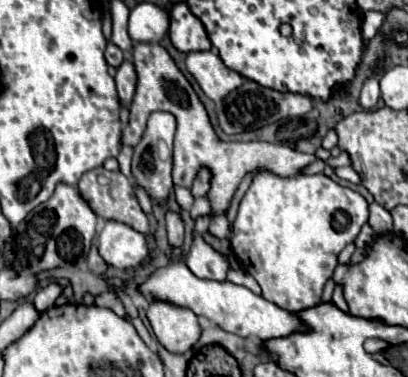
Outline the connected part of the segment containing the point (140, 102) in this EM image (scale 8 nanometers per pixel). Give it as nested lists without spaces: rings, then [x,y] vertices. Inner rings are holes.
[[[136,43],[132,61],[138,73],[138,83],[136,83],[136,93],[134,101],[130,105],[130,123],[126,129],[122,129],[122,143],[134,147],[140,143],[144,135],[146,121],[152,111],[166,111],[176,117],[176,137],[174,137],[174,171],[172,179],[174,185],[182,187],[192,187],[194,177],[202,167],[208,167],[212,171],[210,177],[210,189],[208,189],[208,201],[212,207],[212,215],[224,215],[228,211],[230,199],[234,191],[238,189],[242,177],[246,173],[260,173],[260,171],[270,171],[280,177],[292,177],[300,175],[304,167],[316,161],[316,155],[300,153],[284,145],[274,145],[266,141],[222,141],[218,139],[208,113],[198,99],[196,91],[188,83],[188,79],[182,75],[182,71],[176,67],[174,59],[170,53],[158,45],[158,43]]]

